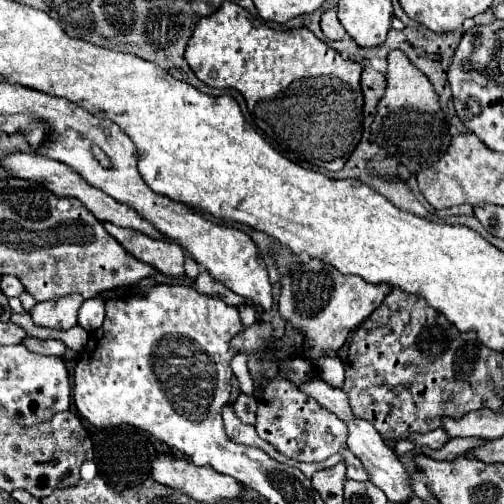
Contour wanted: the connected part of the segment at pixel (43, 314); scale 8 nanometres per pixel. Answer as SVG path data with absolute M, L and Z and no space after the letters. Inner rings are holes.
M68 295L44 303L36 303L36 307L30 311L32 319L50 329L70 329L76 325L78 309L84 303L82 295Z

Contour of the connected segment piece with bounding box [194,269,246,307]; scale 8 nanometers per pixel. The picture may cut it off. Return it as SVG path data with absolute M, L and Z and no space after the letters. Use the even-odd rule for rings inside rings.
M202 269L202 273L198 275L198 279L196 279L194 283L196 283L196 289L198 289L200 293L218 297L218 299L222 299L226 305L230 305L230 307L240 307L240 305L246 303L244 297L232 293L228 287L224 287L222 283L218 283L218 281L216 281L208 271L204 271L204 269Z

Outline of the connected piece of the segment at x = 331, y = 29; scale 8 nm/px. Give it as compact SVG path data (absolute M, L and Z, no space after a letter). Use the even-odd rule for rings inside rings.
M328 9L322 13L322 31L328 39L344 39L346 37L346 31L342 27L342 23L338 21L338 15L336 15L336 9Z

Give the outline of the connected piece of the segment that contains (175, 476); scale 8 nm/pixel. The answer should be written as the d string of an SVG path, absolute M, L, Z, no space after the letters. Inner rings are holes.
M164 455L152 461L152 479L160 485L178 489L200 503L216 503L218 499L238 499L242 485L228 475L220 475L212 467L196 467L186 457Z

